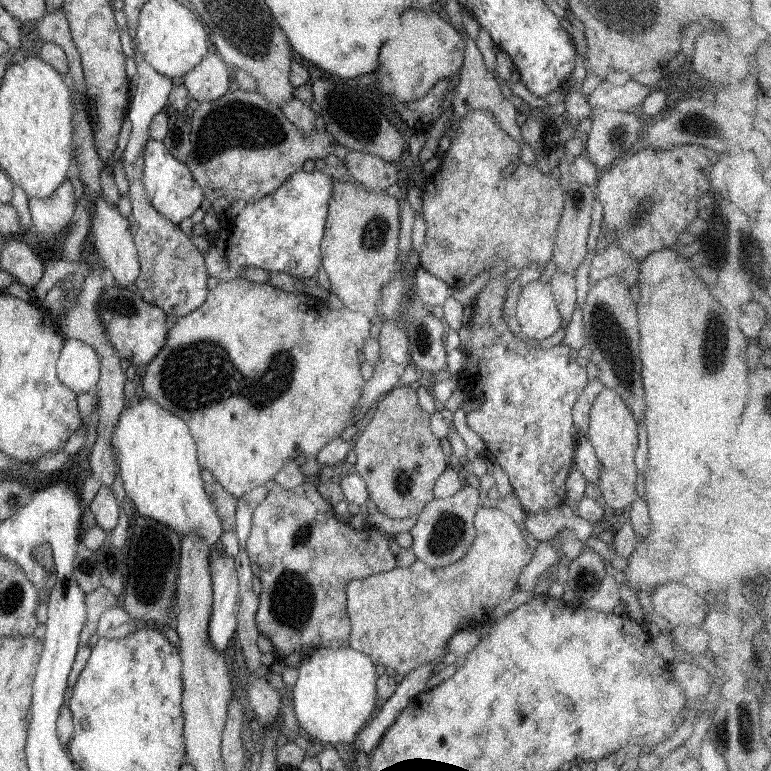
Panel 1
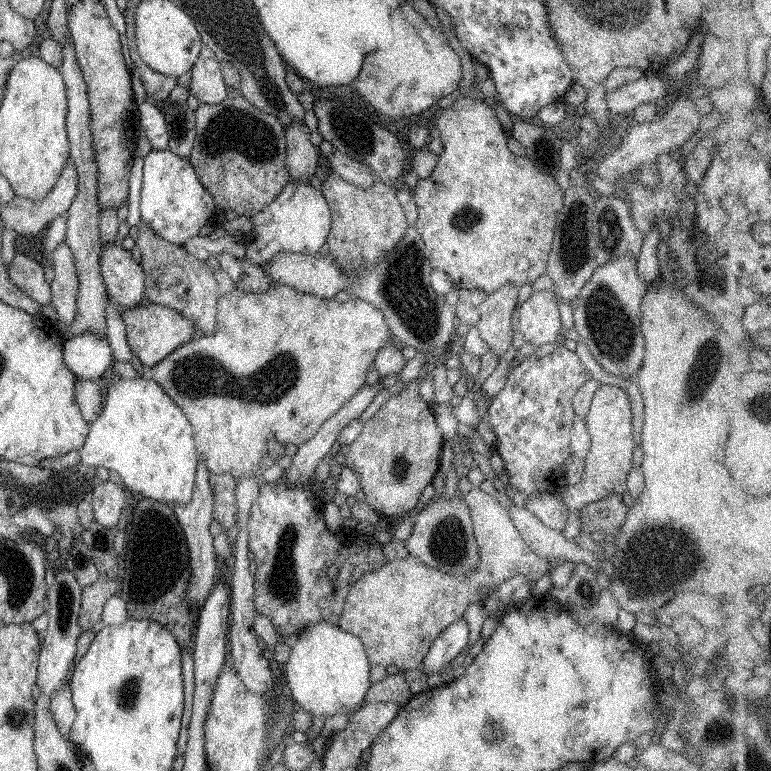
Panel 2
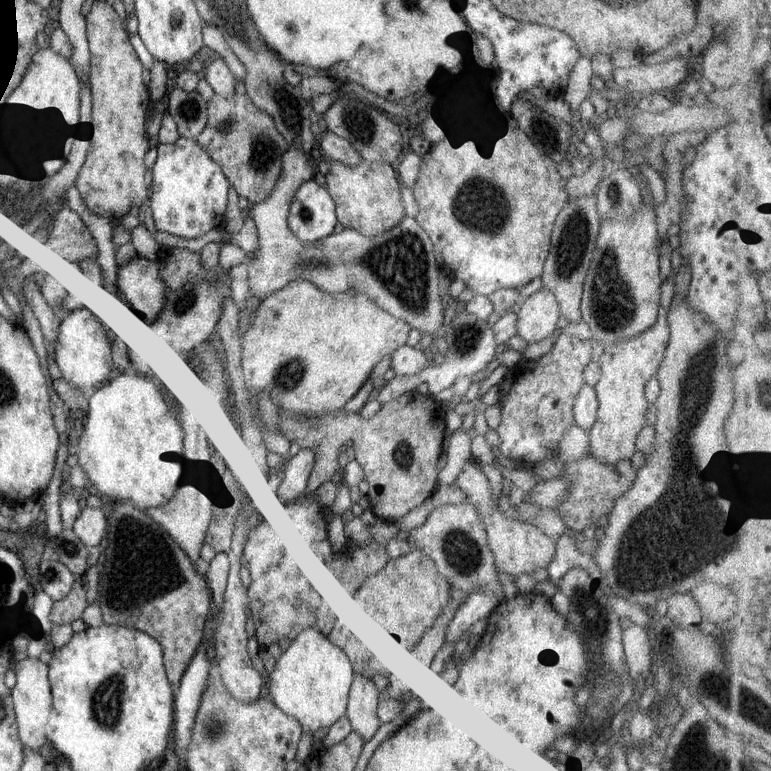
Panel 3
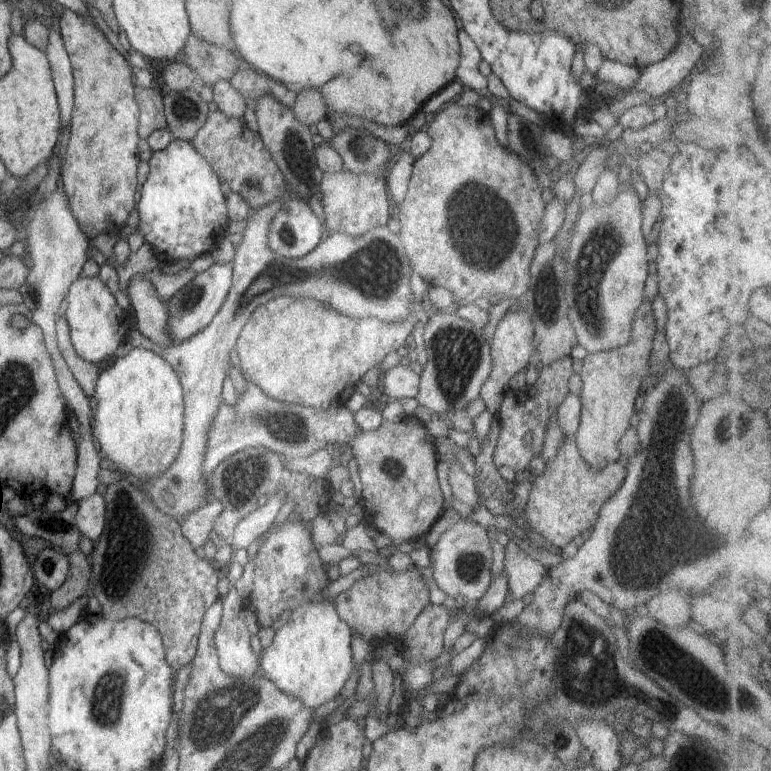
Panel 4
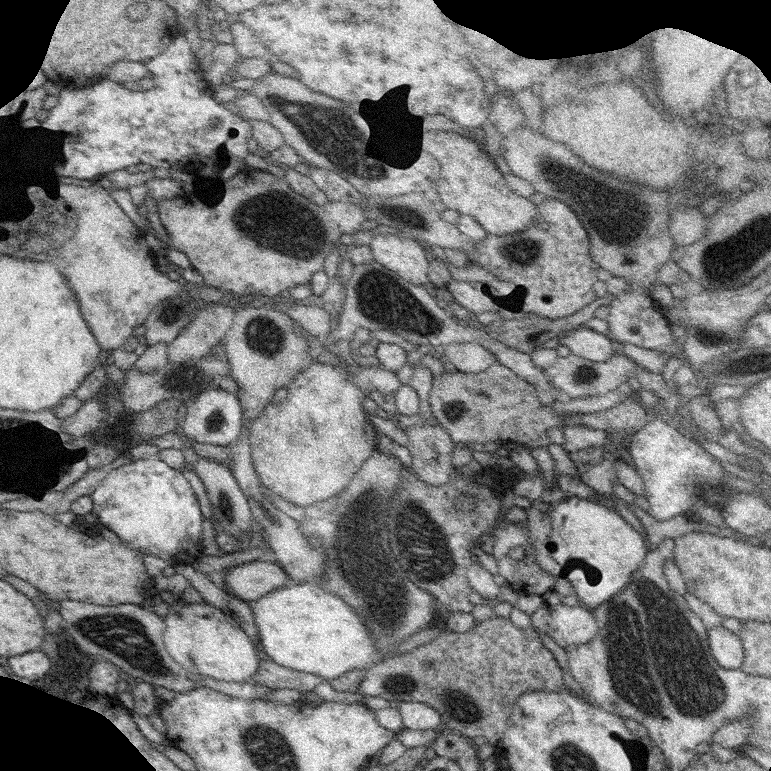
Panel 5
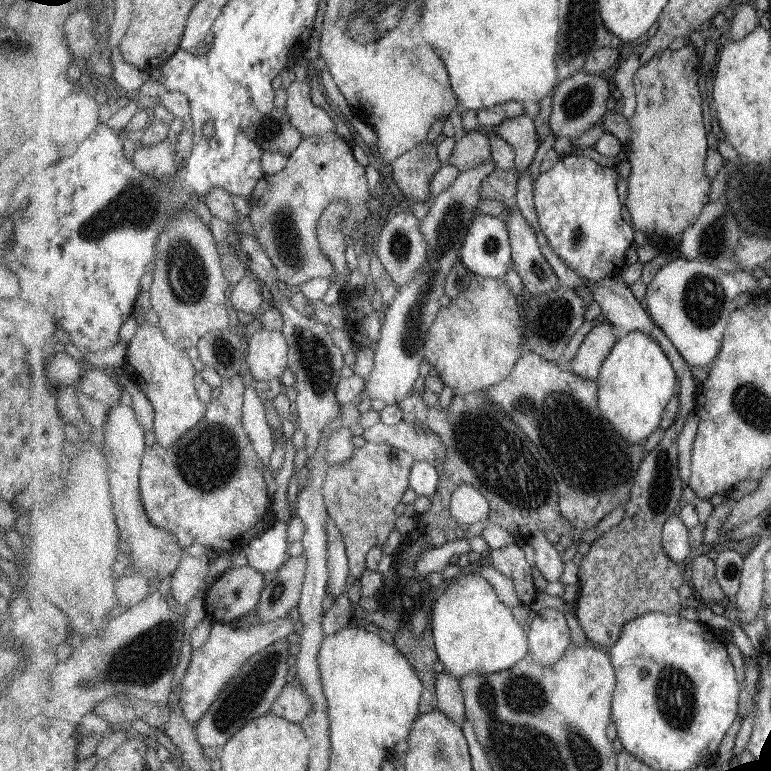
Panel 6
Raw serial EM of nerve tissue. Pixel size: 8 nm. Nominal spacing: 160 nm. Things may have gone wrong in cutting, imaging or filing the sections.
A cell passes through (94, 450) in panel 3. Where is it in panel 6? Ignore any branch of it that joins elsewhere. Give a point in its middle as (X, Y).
(636, 380)

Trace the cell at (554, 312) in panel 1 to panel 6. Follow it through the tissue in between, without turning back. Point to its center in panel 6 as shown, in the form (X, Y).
(268, 358)

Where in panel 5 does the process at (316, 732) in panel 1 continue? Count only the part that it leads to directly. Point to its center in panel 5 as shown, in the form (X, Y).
(599, 554)

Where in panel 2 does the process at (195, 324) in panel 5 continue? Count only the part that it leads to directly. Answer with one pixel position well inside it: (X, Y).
(368, 221)

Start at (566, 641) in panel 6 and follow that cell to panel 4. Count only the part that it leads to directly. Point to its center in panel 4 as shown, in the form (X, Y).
(236, 658)

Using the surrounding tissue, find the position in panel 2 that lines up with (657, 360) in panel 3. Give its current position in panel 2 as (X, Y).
(644, 379)

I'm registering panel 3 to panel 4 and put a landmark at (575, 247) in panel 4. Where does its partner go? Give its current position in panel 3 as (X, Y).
(587, 231)

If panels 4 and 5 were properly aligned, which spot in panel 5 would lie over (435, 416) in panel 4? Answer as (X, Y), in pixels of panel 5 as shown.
(432, 347)

